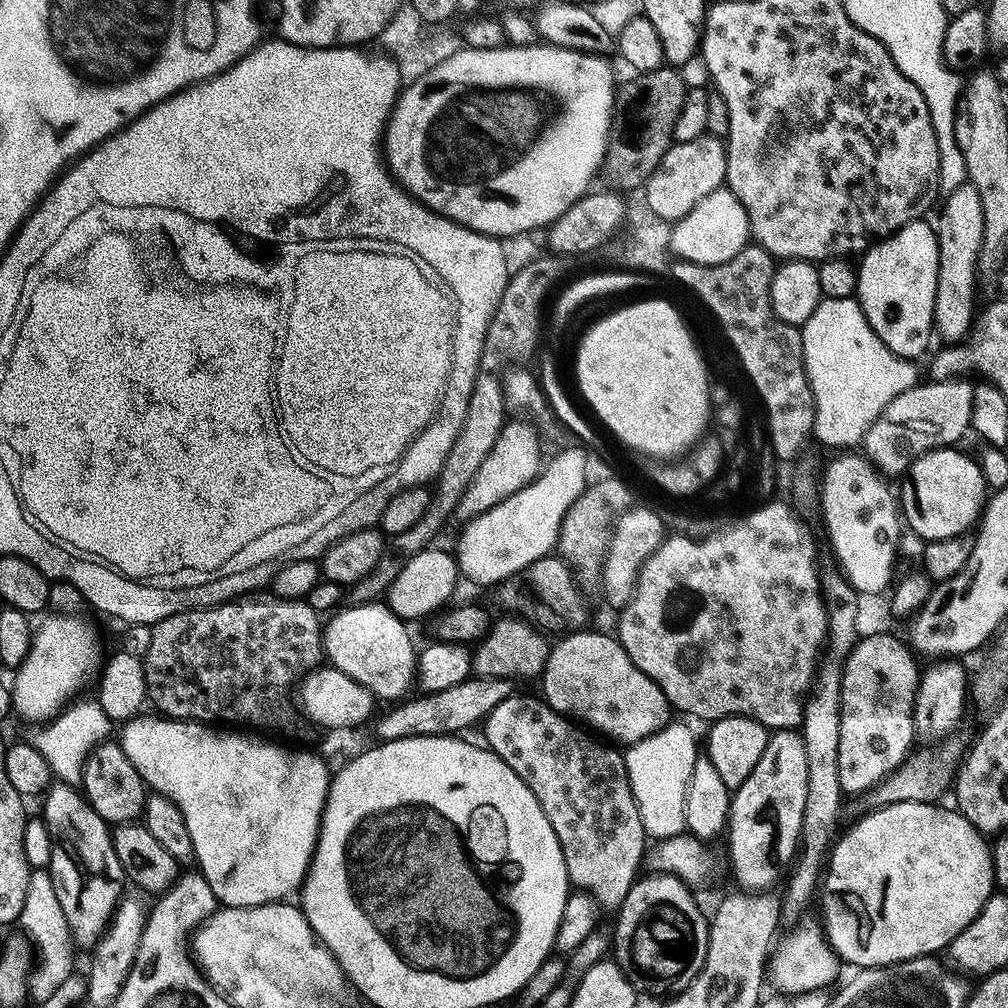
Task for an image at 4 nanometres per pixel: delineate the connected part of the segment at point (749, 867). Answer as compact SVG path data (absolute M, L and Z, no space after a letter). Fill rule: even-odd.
M777 728L769 735L766 742L766 750L762 750L762 758L758 758L758 762L754 766L754 770L750 770L748 777L742 782L742 786L738 786L731 793L731 804L729 806L728 820L726 827L726 837L728 836L728 860L732 863L732 876L737 880L741 889L749 892L763 892L773 887L772 883L776 879L785 875L786 869L793 863L794 857L798 852L798 845L800 843L800 831L803 828L803 811L806 808L807 796L807 766L806 766L806 751L803 745L803 738L801 733L794 728Z

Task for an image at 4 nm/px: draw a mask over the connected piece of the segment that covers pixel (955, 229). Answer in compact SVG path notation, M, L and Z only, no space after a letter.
M963 182L944 200L940 208L940 224L935 225L938 242L938 290L934 302L934 332L944 342L960 340L974 326L972 303L976 300L976 276L980 263L980 247L984 223L982 198L970 182Z

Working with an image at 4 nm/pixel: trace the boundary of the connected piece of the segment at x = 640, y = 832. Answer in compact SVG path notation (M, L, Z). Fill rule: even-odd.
M517 694L496 706L488 719L483 721L483 743L495 750L496 756L502 758L502 762L506 762L506 766L510 766L510 770L514 770L514 774L526 782L534 798L538 798L560 843L569 881L579 891L593 896L601 909L619 909L626 894L636 883L646 857L646 833L638 802L630 786L624 752L611 743L603 744L604 740L591 731L583 732L584 728L575 719L556 712L545 699L536 696Z

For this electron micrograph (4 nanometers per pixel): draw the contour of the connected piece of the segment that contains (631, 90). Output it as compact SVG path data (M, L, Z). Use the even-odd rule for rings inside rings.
M661 66L650 72L633 75L633 80L625 88L623 85L622 107L619 109L602 165L603 175L608 175L617 184L613 184L617 189L643 189L674 143L674 122L678 122L684 95L689 90L689 85L684 84L683 78L675 70L677 71L672 66Z

